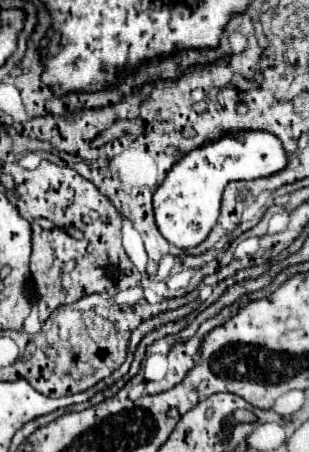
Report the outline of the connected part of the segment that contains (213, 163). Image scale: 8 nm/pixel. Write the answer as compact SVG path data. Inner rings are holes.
M243 131L207 143L173 165L153 195L155 221L161 235L181 249L191 249L207 239L220 214L221 195L229 181L269 177L287 167L289 159L281 141L267 131Z

